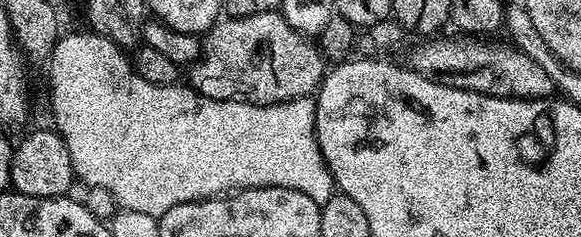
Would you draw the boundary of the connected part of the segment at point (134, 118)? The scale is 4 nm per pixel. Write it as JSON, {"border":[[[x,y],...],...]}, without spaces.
{"border":[[[94,31],[87,33],[67,33],[60,36],[53,47],[47,65],[47,77],[51,80],[51,113],[55,116],[54,128],[67,143],[67,150],[75,168],[76,178],[87,185],[96,185],[107,193],[112,193],[124,209],[145,211],[145,215],[162,217],[165,211],[190,201],[206,201],[208,197],[230,194],[240,189],[256,189],[257,187],[289,187],[293,191],[301,191],[301,195],[309,195],[320,206],[325,204],[337,192],[335,178],[321,153],[321,147],[315,134],[315,103],[310,96],[298,97],[292,101],[282,101],[272,105],[251,105],[248,101],[218,101],[199,93],[186,84],[155,85],[145,79],[129,60],[128,54],[113,44],[108,37]]]}

